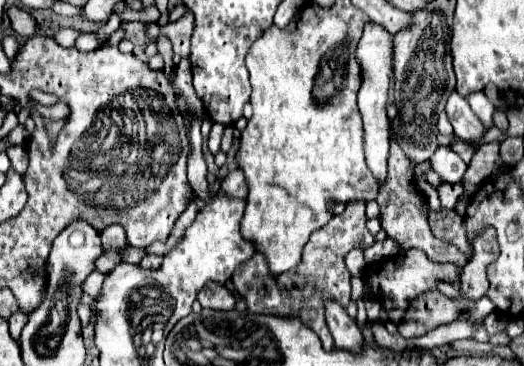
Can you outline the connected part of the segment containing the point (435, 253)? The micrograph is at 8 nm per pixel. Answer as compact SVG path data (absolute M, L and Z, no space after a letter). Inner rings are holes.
M392 132L390 136L390 156L388 156L388 174L386 180L380 182L380 192L378 192L378 206L380 206L380 222L382 228L386 230L386 234L390 238L396 238L398 242L402 242L402 248L418 248L422 250L432 262L438 264L446 264L446 262L454 262L458 266L466 264L466 256L456 248L450 246L442 240L438 240L428 224L428 200L422 192L418 192L416 184L414 184L414 168L416 162L412 162L404 150L400 148L400 144L396 142L396 136Z

